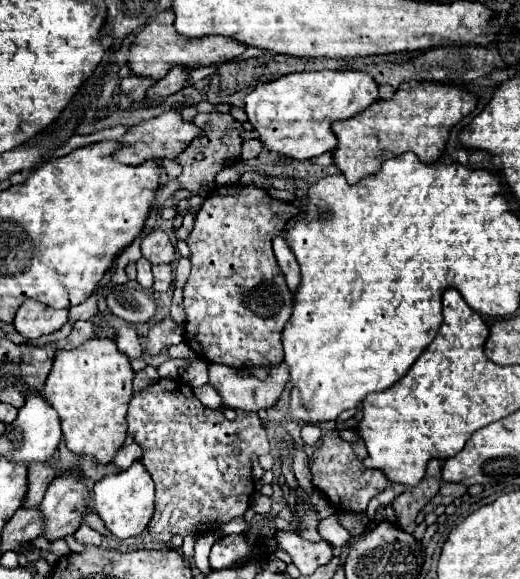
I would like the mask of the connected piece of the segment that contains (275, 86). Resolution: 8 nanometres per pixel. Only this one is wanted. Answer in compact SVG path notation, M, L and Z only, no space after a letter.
M322 70L322 72L292 72L272 82L260 84L246 96L246 114L260 140L270 152L292 160L310 160L328 150L334 150L338 140L332 132L332 122L346 120L380 100L376 80L360 70Z

